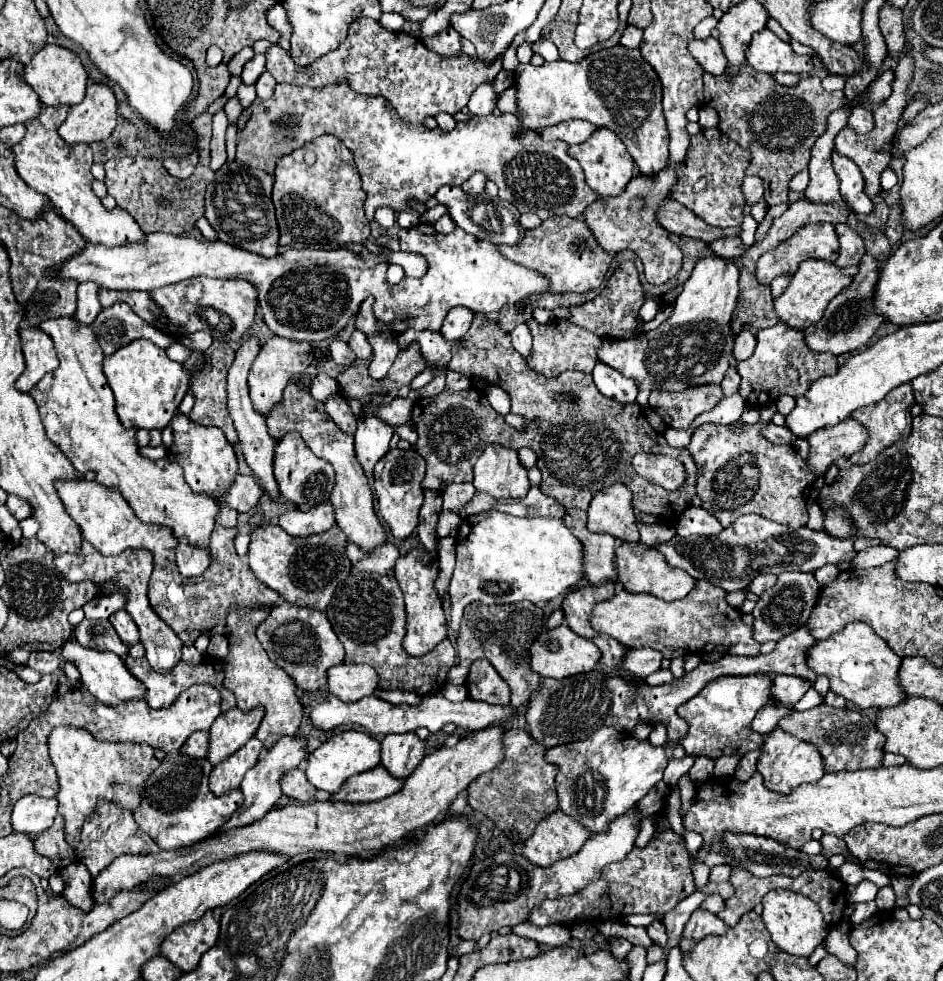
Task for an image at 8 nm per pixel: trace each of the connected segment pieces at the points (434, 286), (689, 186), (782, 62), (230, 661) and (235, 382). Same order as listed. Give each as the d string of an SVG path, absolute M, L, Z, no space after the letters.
M421 222L409 230L401 228L399 230L399 244L401 250L407 252L417 252L423 254L429 262L429 270L421 280L415 278L403 278L397 286L389 286L385 280L387 272L387 258L385 254L375 254L375 256L357 256L347 248L341 250L285 250L275 258L263 258L253 252L235 248L231 244L223 244L221 240L195 240L189 236L175 236L175 234L163 234L163 232L153 232L147 234L147 244L129 244L123 248L103 248L101 244L87 244L85 250L71 258L59 272L59 278L71 278L77 282L97 282L101 288L111 288L111 290L155 290L167 284L175 284L187 278L195 276L209 276L209 278L243 278L251 282L257 292L259 292L259 302L261 302L261 312L265 324L283 338L289 340L305 340L305 342L323 342L335 338L349 322L349 318L359 310L359 304L367 298L373 296L375 304L375 316L383 320L383 324L389 324L397 334L401 334L407 328L415 330L439 330L447 312L453 306L467 306L473 312L481 314L491 314L499 312L505 304L521 304L525 298L533 294L547 294L551 290L549 278L541 276L539 272L525 268L523 264L517 264L509 258L505 258L499 248L487 240L475 240L475 236L467 234L465 230L457 228L451 234L439 234L433 230L431 224Z
M703 130L697 136L691 136L691 148L687 152L687 164L683 164L683 176L671 192L673 198L685 208L693 210L709 226L727 228L739 226L743 220L745 196L741 190L745 168L749 164L749 152L743 152L733 140L727 140L721 130Z
M767 28L753 36L747 48L747 62L753 66L753 70L767 74L777 74L777 72L807 74L813 70L811 56L795 54L789 42L779 40Z
M231 612L227 622L227 640L229 640L229 656L223 660L225 680L223 686L229 688L237 698L237 708L249 712L253 708L263 708L263 722L255 732L255 738L263 742L265 748L273 748L283 736L297 736L301 722L303 722L303 708L297 700L297 688L293 680L275 666L267 652L263 650L261 642L255 636L257 626L267 618L269 612L251 612L251 616L235 616Z
M247 338L243 342L243 346L239 348L233 366L229 368L229 376L227 376L227 392L229 392L229 414L235 422L235 430L237 430L237 438L239 438L239 446L241 452L249 464L249 468L253 470L255 478L259 480L259 484L263 486L263 490L273 498L273 500L281 500L281 492L277 486L277 480L273 476L273 450L275 450L275 440L271 440L269 432L267 432L267 424L265 418L259 416L259 412L253 410L251 398L249 398L249 388L247 388L247 376L251 370L251 364L255 360L255 356L259 354L259 340L257 338Z

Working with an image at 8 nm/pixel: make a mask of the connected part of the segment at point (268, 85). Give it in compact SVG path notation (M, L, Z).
M263 72L263 74L259 76L257 84L255 84L255 88L257 88L257 96L259 96L261 100L267 100L267 98L273 94L275 86L277 86L275 78L273 78L269 72Z

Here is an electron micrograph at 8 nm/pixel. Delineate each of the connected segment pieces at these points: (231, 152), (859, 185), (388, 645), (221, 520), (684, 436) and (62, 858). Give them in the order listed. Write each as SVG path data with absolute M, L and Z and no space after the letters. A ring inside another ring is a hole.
M229 124L226 130L226 151L227 162L231 163L236 158L236 139L237 139L237 125Z
M833 152L833 168L841 180L841 192L847 204L857 212L857 214L869 214L873 210L873 202L865 194L865 180L859 172L859 168L851 162L845 160L843 156Z
M351 572L347 576L345 582L341 582L327 606L327 618L337 634L337 638L341 640L341 644L345 646L345 662L347 664L369 664L377 670L379 674L379 688L383 690L401 690L401 692L415 692L419 696L427 696L433 692L439 692L445 682L447 682L447 674L449 670L455 666L455 648L449 640L443 640L433 652L425 654L425 656L409 656L403 650L403 638L407 634L407 612L405 612L405 602L403 602L403 594L399 590L399 584L395 578L391 576L381 576L381 574L371 574L371 572Z
M223 502L219 504L219 508L221 508L221 512L219 512L219 516L217 516L217 524L235 526L235 524L237 524L237 512L231 510L231 508L227 508Z
M667 428L667 430L665 430L665 440L667 440L673 448L687 448L690 443L691 434L693 434L693 428L691 428L689 432L681 432L681 430Z
M55 816L53 828L35 838L35 850L47 858L51 858L59 868L69 866L75 860L75 850L65 840L65 820L63 816Z

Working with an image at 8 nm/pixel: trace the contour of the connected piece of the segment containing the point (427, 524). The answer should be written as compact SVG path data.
M424 489L424 500L419 511L419 522L416 530L421 543L427 551L437 550L434 530L441 511L442 498L440 492Z

